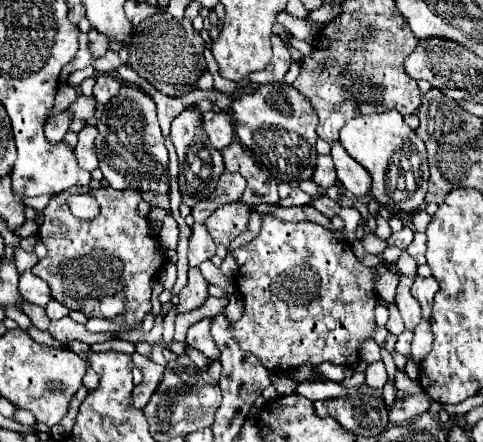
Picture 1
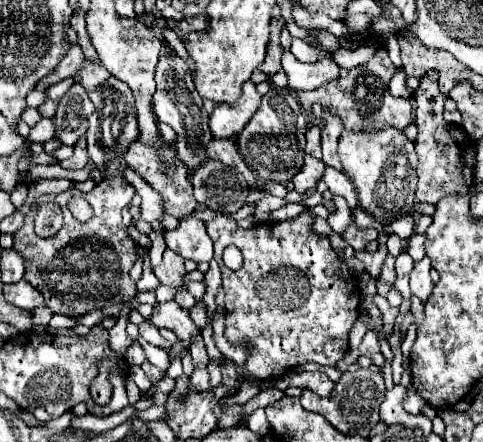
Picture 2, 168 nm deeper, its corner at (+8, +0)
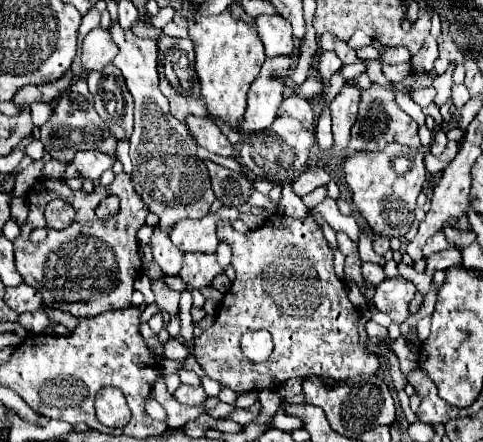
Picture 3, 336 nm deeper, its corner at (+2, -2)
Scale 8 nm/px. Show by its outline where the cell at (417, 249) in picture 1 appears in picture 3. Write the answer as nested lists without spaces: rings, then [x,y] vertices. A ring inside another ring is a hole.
[[[438,231],[434,237],[430,237],[430,241],[426,241],[422,251],[424,251],[424,257],[430,257],[430,253],[438,253],[444,249],[448,249],[448,241],[446,241],[446,235]]]

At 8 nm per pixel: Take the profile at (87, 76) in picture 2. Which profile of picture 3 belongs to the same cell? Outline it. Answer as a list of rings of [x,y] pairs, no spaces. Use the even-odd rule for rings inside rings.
[[[96,27],[82,41],[82,65],[88,71],[98,71],[108,65],[118,53],[118,47],[110,41],[108,29]]]

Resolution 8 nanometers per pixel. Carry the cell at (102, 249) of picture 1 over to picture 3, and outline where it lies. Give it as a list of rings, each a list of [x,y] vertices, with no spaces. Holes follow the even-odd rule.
[[[120,173],[108,187],[98,185],[92,193],[86,193],[84,189],[72,191],[64,179],[40,179],[28,191],[26,199],[30,203],[30,211],[26,221],[20,225],[20,235],[14,239],[16,269],[24,277],[24,283],[36,287],[48,307],[66,311],[74,317],[96,317],[104,311],[130,307],[134,279],[142,269],[136,233],[148,215],[148,207],[134,191],[130,175]],[[108,195],[116,195],[120,199],[120,213],[110,219],[98,219],[94,209]],[[58,197],[72,203],[76,219],[62,231],[48,229],[48,237],[44,241],[32,243],[28,239],[30,233],[36,227],[46,227],[44,205]]]

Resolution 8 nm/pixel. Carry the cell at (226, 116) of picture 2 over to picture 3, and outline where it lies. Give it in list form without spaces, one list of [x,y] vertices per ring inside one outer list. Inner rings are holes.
[[[272,57],[264,61],[258,77],[252,83],[252,89],[248,91],[248,109],[242,125],[246,133],[266,129],[274,121],[284,99],[284,79],[290,75],[292,67],[294,61],[290,57]]]

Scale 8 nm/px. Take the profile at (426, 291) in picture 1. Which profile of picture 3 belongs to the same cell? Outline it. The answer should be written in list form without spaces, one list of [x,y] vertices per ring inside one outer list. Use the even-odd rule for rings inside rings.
[[[446,249],[440,253],[434,253],[432,257],[428,257],[428,273],[434,273],[438,269],[448,269],[454,265],[462,265],[462,253],[458,249]]]

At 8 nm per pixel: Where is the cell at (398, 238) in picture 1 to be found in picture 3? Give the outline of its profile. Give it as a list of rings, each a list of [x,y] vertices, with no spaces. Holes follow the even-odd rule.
[[[394,277],[394,279],[384,279],[374,293],[374,303],[376,307],[386,313],[394,323],[402,325],[408,315],[410,315],[410,301],[416,293],[416,287],[402,279],[402,277]]]

